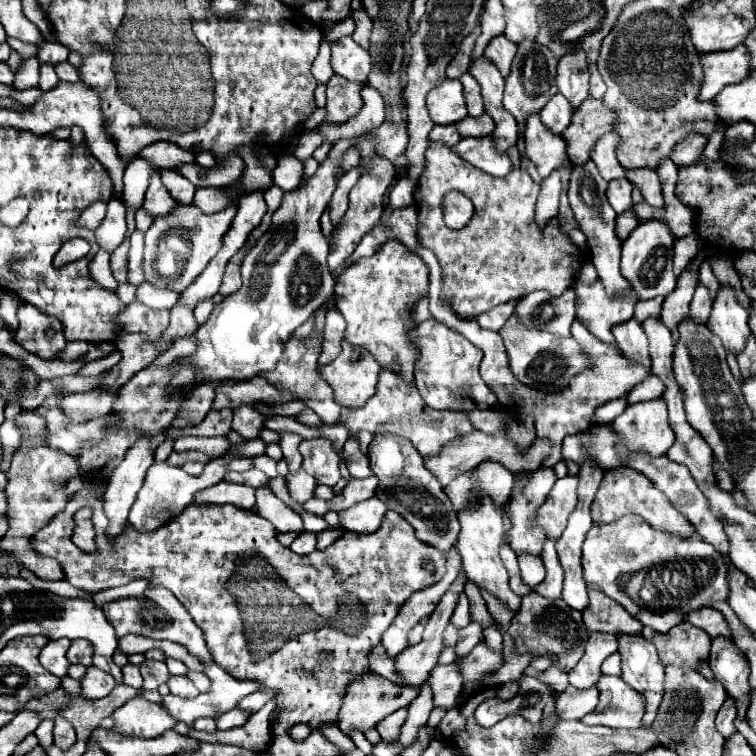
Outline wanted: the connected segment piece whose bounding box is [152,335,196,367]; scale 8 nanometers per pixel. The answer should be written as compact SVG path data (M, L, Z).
M182 337L182 339L176 339L174 345L170 345L170 349L166 353L162 353L154 363L152 367L162 367L162 365L170 365L172 361L176 361L178 357L188 357L196 351L196 337Z

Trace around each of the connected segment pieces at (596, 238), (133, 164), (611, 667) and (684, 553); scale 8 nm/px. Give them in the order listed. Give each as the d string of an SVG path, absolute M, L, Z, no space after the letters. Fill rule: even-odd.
M586 161L584 165L574 165L572 167L572 177L570 177L570 185L568 185L568 201L570 207L574 211L574 219L578 221L580 229L584 231L588 245L590 245L590 253L592 253L592 263L586 263L580 271L580 281L594 281L596 277L600 277L608 289L608 293L618 293L622 289L628 289L630 283L622 277L620 273L620 247L622 243L618 241L616 233L614 233L614 209L610 207L608 199L606 199L606 179L600 175L598 167L594 165L594 161Z
M134 157L126 167L122 201L126 205L138 209L144 201L144 193L150 185L150 177L156 173L162 173L162 171L166 171L166 167L160 167L160 165L152 163L150 159L144 159L144 157Z
M618 653L610 655L610 657L602 663L602 673L608 673L608 675L620 675L620 655L618 655Z
M634 515L614 523L594 523L584 541L582 567L586 585L596 585L658 633L666 633L672 625L682 623L686 613L708 607L710 601L726 601L730 593L730 565L712 545L706 545L698 535L682 541L682 537L658 533L642 517ZM636 575L642 577L638 601L626 593L626 579Z

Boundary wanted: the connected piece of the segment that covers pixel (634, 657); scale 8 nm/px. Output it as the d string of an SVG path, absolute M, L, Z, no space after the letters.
M618 633L618 653L622 655L622 679L646 697L644 727L652 725L664 697L664 665L652 641Z

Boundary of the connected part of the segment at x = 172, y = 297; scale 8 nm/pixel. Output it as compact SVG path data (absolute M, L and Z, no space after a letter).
M144 281L140 287L138 287L138 293L136 293L136 301L152 307L152 309L172 309L178 301L178 293L174 291L168 291L168 289L160 289L156 285L148 285L148 281Z

